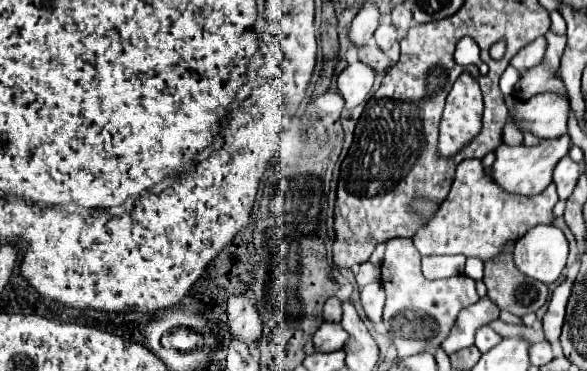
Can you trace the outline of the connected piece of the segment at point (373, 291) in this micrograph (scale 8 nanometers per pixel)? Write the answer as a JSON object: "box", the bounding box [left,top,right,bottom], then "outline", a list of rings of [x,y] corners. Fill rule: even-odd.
{"box":[361,282,385,324],"outline":[[[373,282],[361,290],[361,306],[373,324],[381,322],[385,306],[385,290],[381,290],[379,282]]]}

